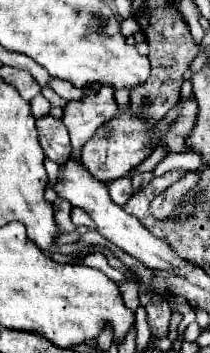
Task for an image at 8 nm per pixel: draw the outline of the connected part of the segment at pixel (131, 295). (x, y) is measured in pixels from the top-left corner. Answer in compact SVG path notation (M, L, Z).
M126 280L124 284L118 284L118 286L120 286L120 290L122 290L122 298L124 298L126 306L132 306L132 310L136 310L136 308L140 306L140 302L138 302L138 292L140 292L140 288L138 288L136 284L132 284L130 280Z

